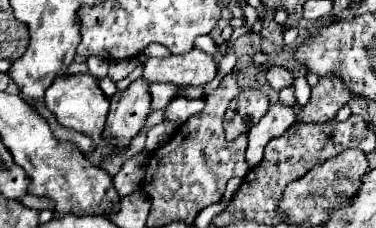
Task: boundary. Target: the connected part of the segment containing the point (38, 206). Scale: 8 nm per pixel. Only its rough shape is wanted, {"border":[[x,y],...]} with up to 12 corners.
{"border":[[26,194],[18,201],[34,210],[54,210],[54,202]]}

